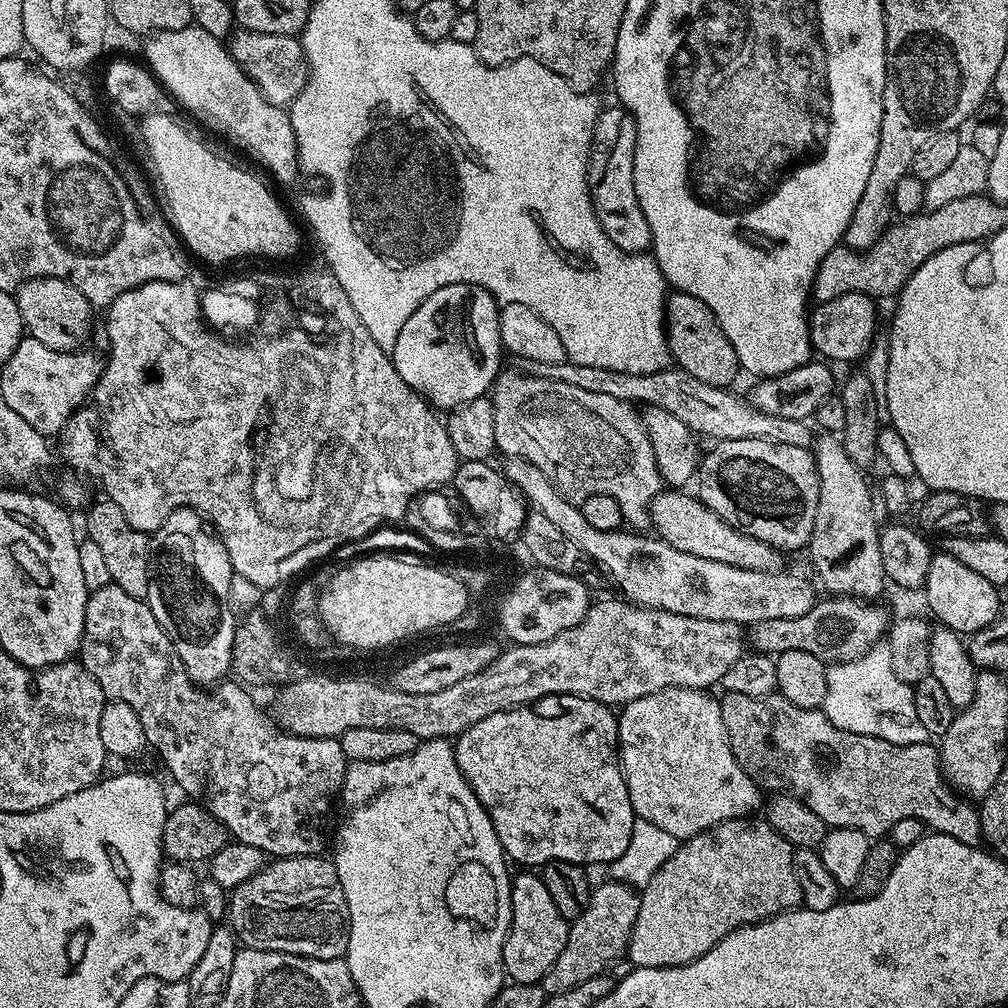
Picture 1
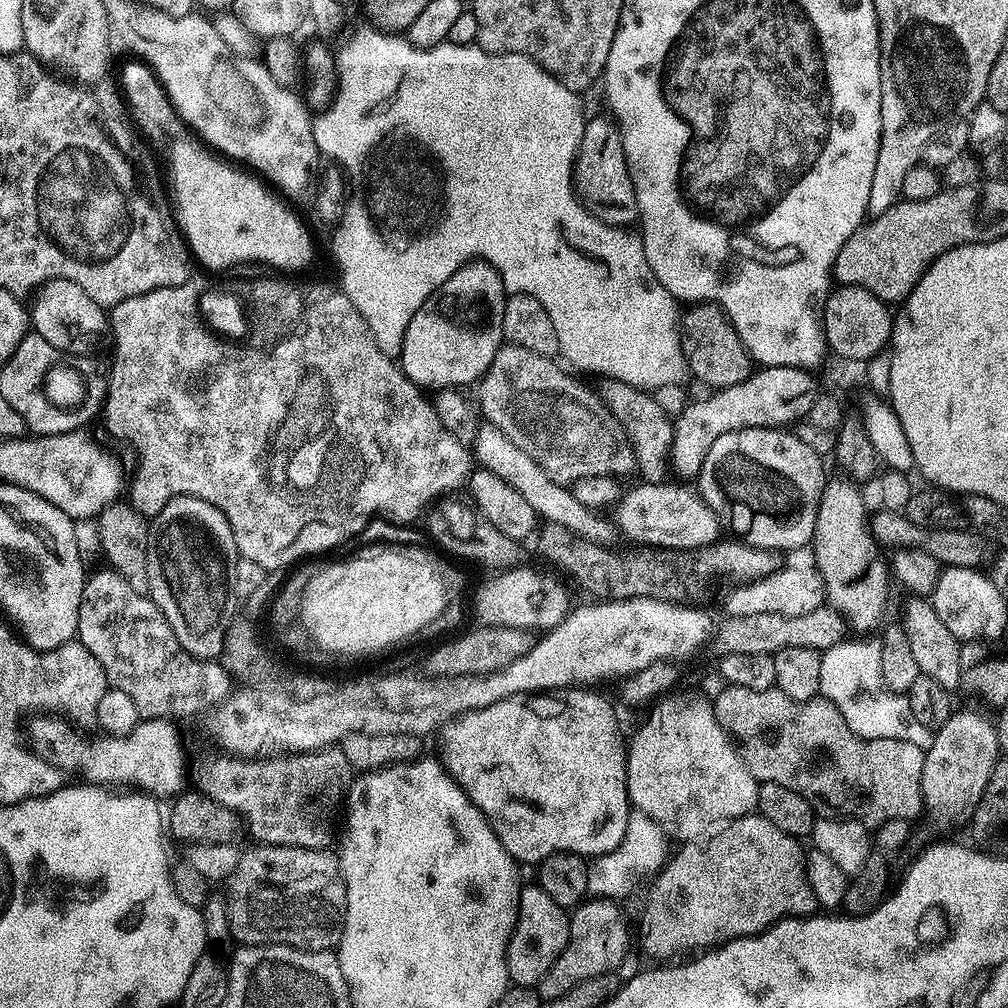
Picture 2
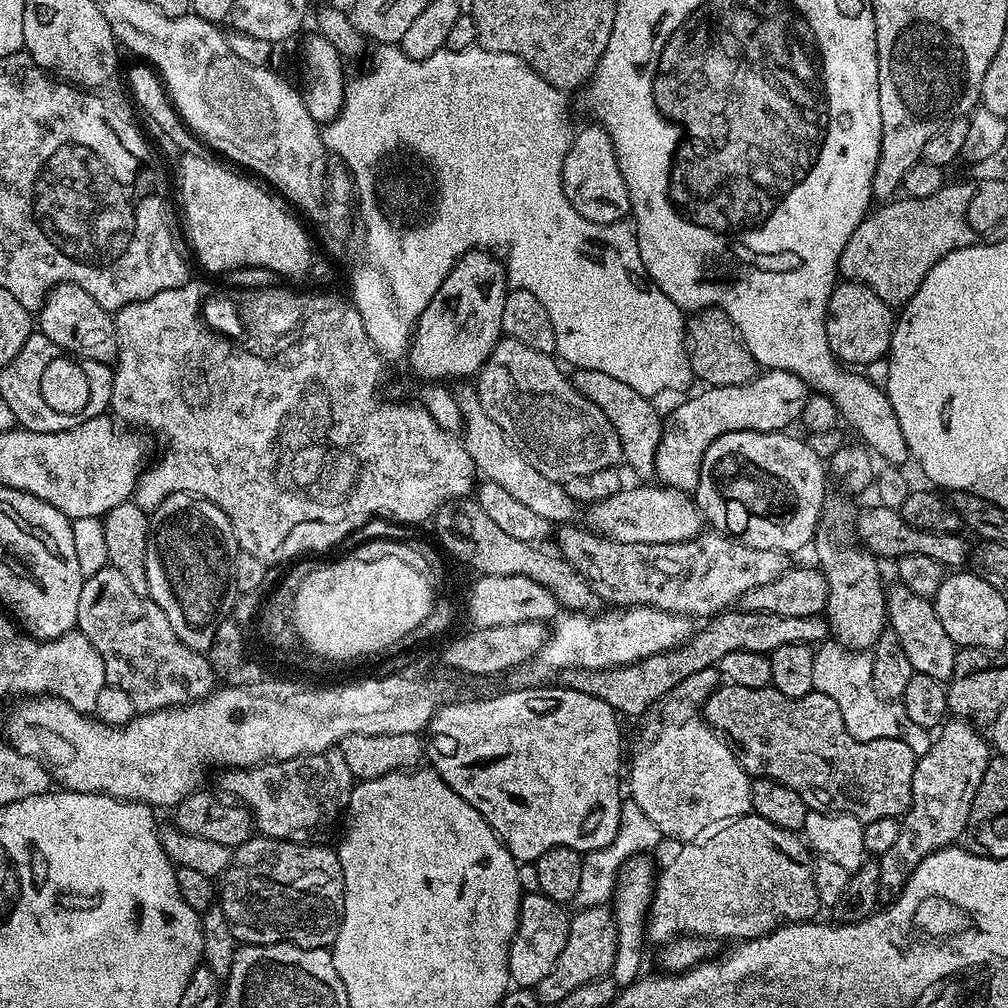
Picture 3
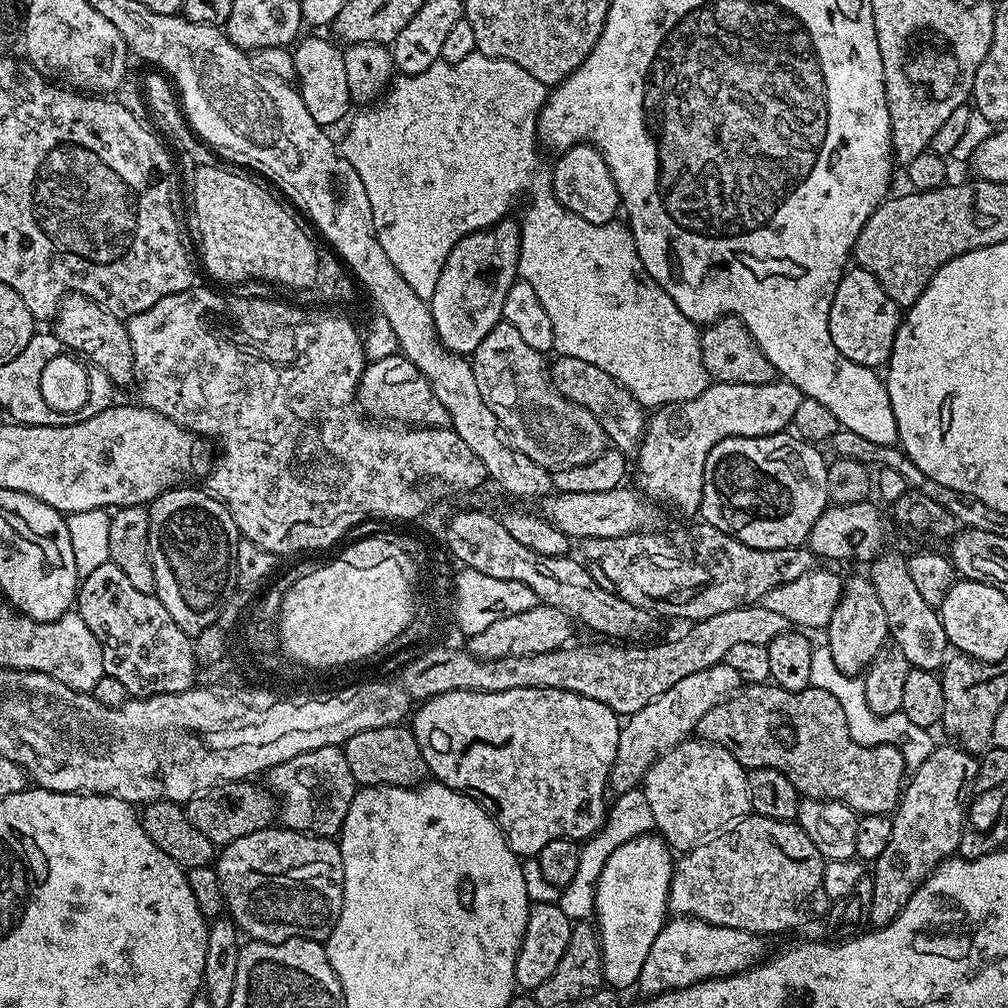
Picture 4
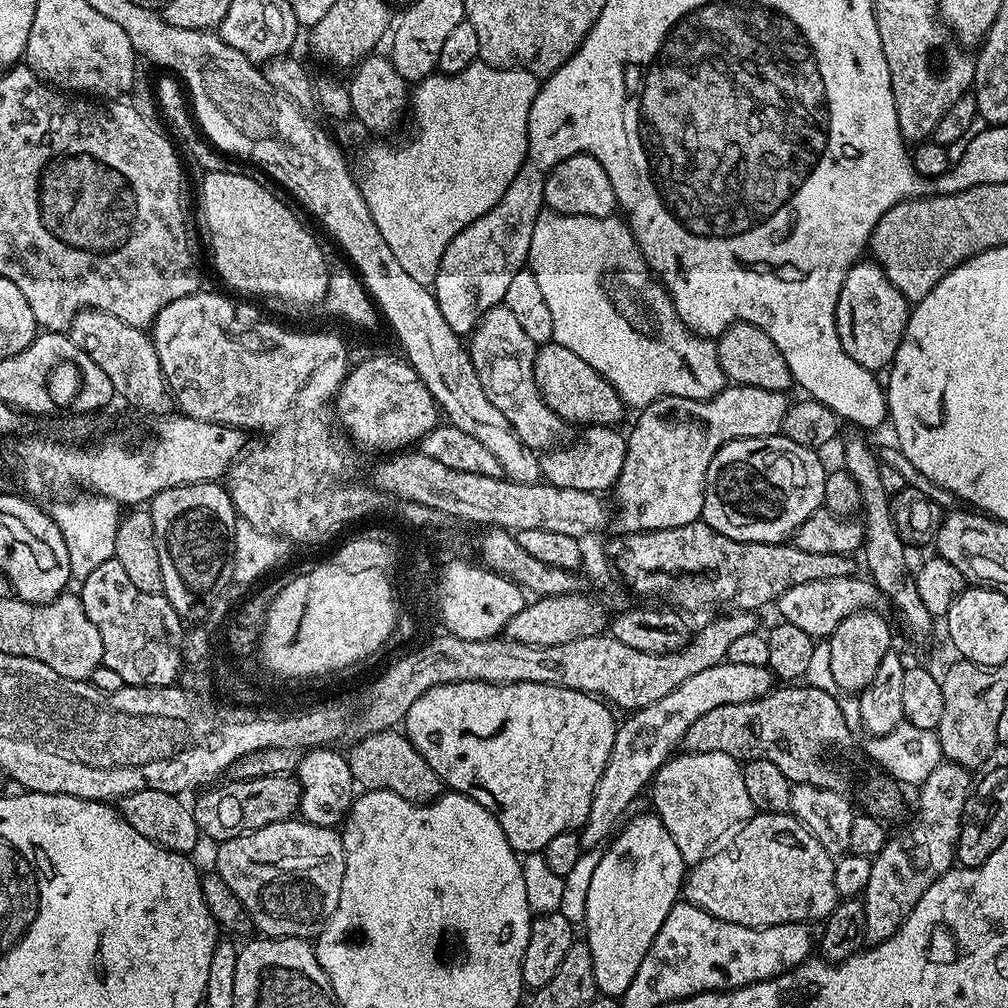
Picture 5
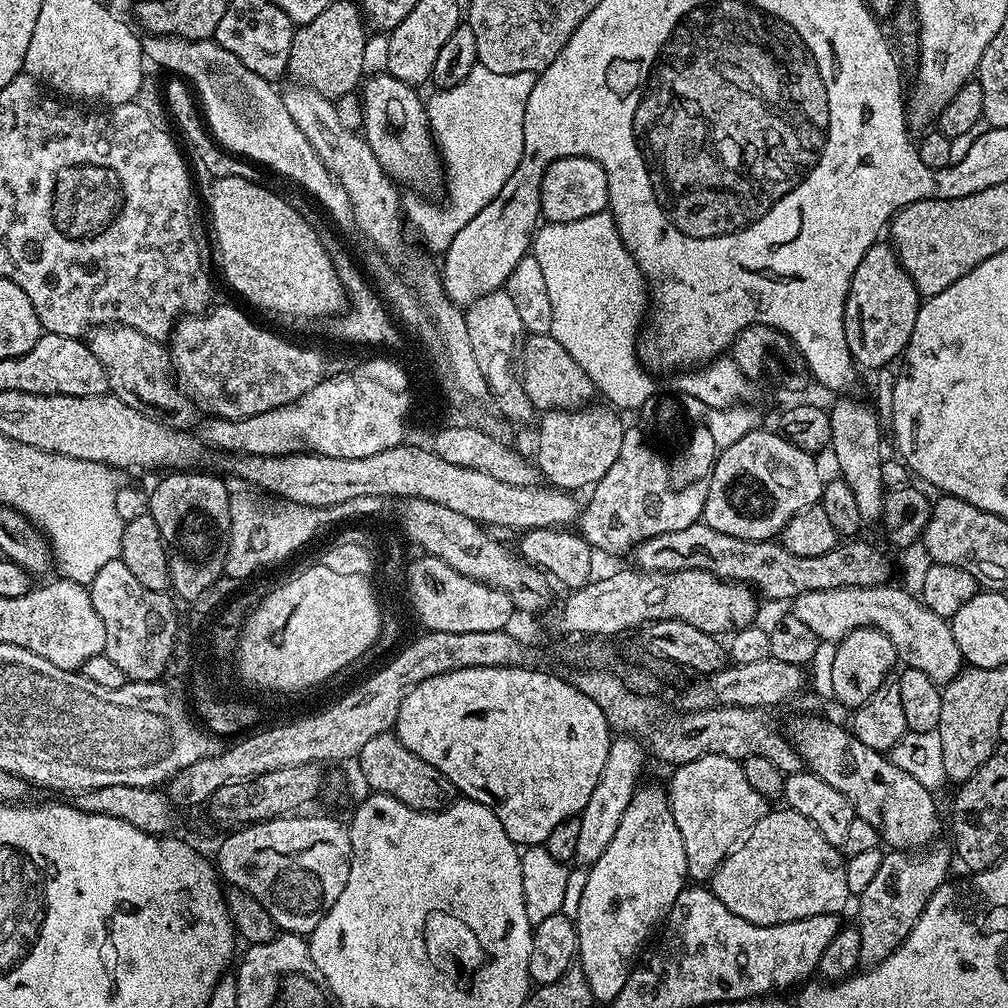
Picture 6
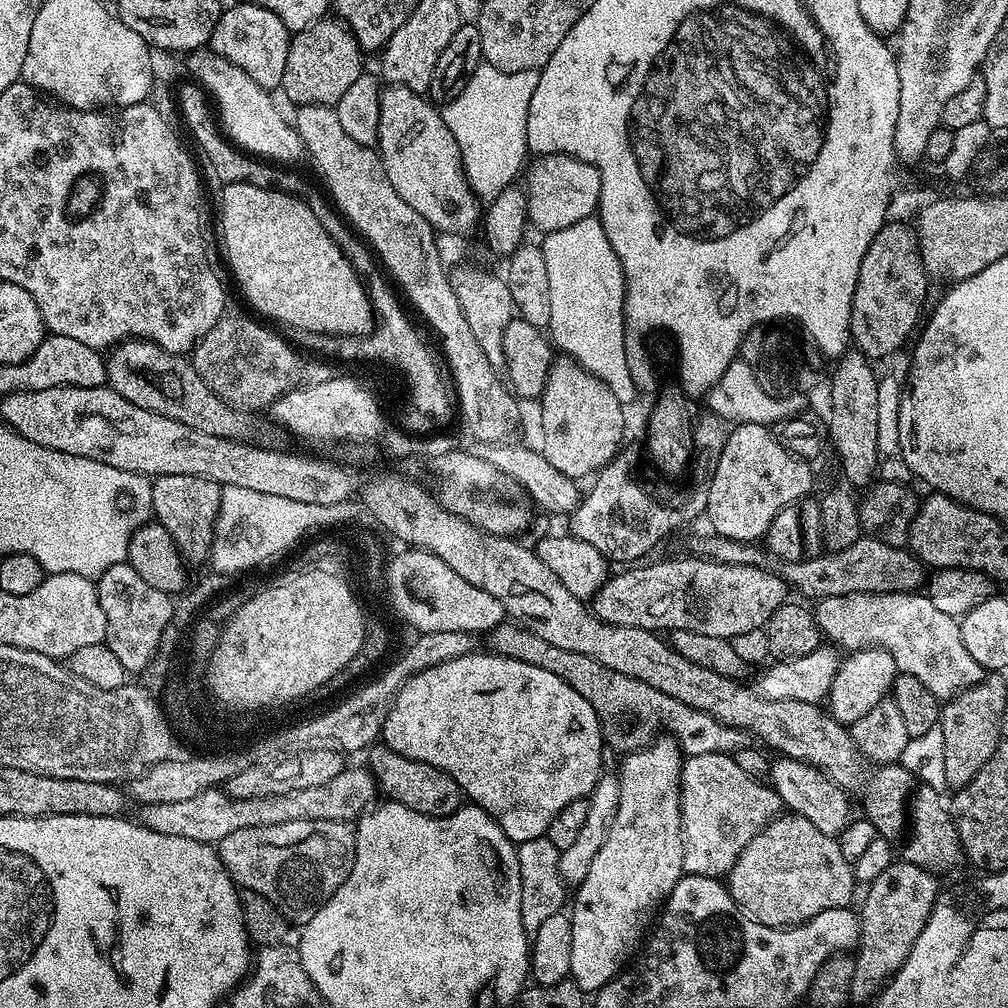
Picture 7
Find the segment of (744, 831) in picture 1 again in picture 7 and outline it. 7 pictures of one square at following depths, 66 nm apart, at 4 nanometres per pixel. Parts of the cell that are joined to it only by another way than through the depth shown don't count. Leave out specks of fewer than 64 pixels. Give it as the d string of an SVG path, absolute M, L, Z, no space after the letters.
M781 814L771 820L742 850L738 862L734 862L726 877L728 893L750 918L771 928L794 928L805 924L814 914L822 910L847 908L853 902L852 895L858 889L853 861L842 858L837 837L822 834L818 826L806 822L806 818L795 814Z

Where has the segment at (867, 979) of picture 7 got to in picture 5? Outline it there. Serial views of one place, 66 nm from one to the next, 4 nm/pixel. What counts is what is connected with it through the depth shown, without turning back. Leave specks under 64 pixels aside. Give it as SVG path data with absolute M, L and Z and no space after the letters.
M942 762L919 784L916 796L916 817L909 822L908 828L900 833L889 835L888 844L874 857L870 870L870 882L866 882L862 893L864 913L866 914L865 941L869 945L881 944L886 938L890 938L902 926L902 922L914 910L918 898L930 890L930 886L942 874L946 874L953 867L956 860L956 844L960 841L960 823L964 817L964 807L968 801L968 793L974 787L974 776L969 769Z

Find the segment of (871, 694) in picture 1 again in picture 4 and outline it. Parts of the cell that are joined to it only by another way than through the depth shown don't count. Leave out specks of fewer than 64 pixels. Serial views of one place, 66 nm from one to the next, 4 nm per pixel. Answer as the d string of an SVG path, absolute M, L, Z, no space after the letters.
M826 646L813 647L812 653L814 659L810 662L810 685L813 688L826 690L826 694L834 694L834 698L838 698L842 711L846 713L846 726L850 730L850 738L854 738L854 742L858 742L862 746L874 746L875 744L894 746L902 754L905 765L912 770L922 766L922 762L926 762L930 758L934 741L932 741L933 733L929 729L914 726L914 722L910 722L910 718L906 718L901 711L889 716L874 714L874 710L870 710L870 706L866 702L866 694L861 681L849 678L845 672L838 670L838 666L834 666L834 658Z

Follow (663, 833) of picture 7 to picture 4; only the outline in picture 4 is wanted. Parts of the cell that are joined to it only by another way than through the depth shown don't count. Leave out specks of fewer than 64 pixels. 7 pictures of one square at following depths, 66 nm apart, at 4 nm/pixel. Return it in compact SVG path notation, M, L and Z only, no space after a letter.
M649 834L639 836L614 850L605 866L596 888L596 906L594 927L600 934L600 957L602 958L602 974L604 984L613 990L628 988L637 983L642 974L642 962L646 962L646 954L650 954L650 946L654 946L654 938L665 926L670 916L668 895L674 867L674 852L664 842L663 836Z

